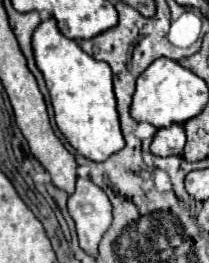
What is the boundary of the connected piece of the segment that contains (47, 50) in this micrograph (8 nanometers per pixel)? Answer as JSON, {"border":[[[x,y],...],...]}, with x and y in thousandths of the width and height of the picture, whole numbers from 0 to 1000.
{"border":[[[258,68],[211,76],[172,106],[172,129],[153,137],[153,183],[249,373],[268,479],[354,555],[354,570],[450,616],[498,616],[526,586],[584,570],[603,540],[574,494],[526,251],[431,221],[354,152],[306,144]]]}

